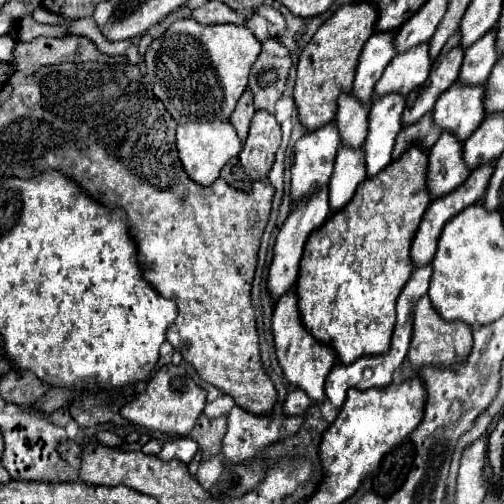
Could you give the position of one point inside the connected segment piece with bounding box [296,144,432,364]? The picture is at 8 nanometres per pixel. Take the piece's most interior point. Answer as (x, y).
(353, 268)

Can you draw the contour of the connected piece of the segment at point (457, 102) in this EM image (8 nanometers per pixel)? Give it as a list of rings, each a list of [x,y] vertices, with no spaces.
[[[454,82],[434,106],[436,126],[454,132],[460,140],[466,140],[484,120],[484,96],[486,86],[458,88],[458,82]]]

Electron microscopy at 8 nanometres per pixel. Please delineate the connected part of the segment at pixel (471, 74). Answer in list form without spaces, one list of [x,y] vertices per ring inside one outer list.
[[[492,28],[478,42],[474,42],[470,48],[466,48],[458,82],[462,82],[462,84],[482,84],[490,76],[492,66],[500,58],[500,52],[496,50],[494,40],[496,40],[496,32]]]

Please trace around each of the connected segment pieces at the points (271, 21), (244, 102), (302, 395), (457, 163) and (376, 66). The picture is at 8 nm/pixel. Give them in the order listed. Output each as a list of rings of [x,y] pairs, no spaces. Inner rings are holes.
[[[260,6],[260,8],[258,8],[258,14],[268,20],[268,32],[270,32],[272,36],[278,36],[278,34],[282,34],[282,32],[286,30],[286,20],[284,20],[284,16],[282,16],[276,8]]]
[[[246,90],[246,92],[242,94],[236,110],[234,110],[232,116],[230,116],[230,122],[232,122],[234,128],[238,130],[238,136],[240,136],[242,142],[244,142],[246,136],[248,136],[248,126],[250,126],[250,120],[252,120],[252,116],[254,116],[254,112],[256,112],[256,110],[254,110],[254,106],[252,106],[252,92]]]
[[[292,390],[292,392],[288,394],[288,398],[286,398],[284,412],[286,412],[288,416],[298,416],[298,414],[302,414],[304,410],[308,410],[312,404],[314,404],[314,402],[306,396],[306,392],[302,392],[302,390]]]
[[[442,132],[438,142],[430,148],[428,188],[434,198],[458,188],[472,170],[462,164],[462,142],[454,140],[450,132]]]
[[[374,32],[372,38],[366,42],[362,54],[360,54],[360,62],[358,62],[358,70],[356,70],[354,94],[360,100],[372,98],[374,84],[378,82],[384,68],[388,66],[388,62],[394,56],[396,56],[394,32],[382,32],[382,36],[378,36],[378,32]]]

